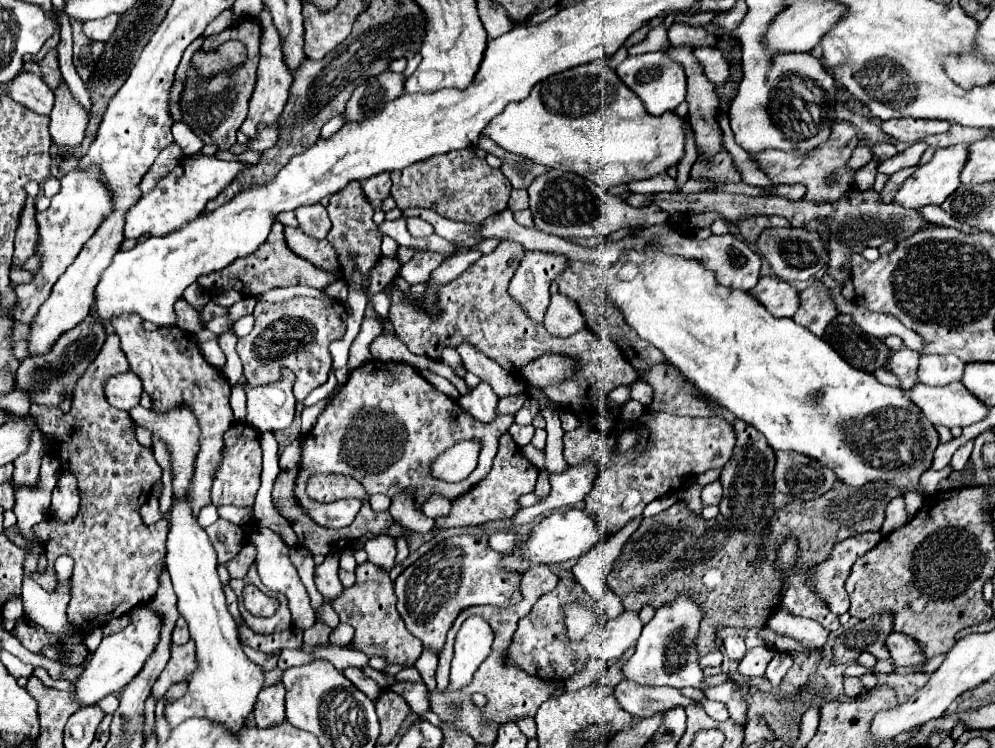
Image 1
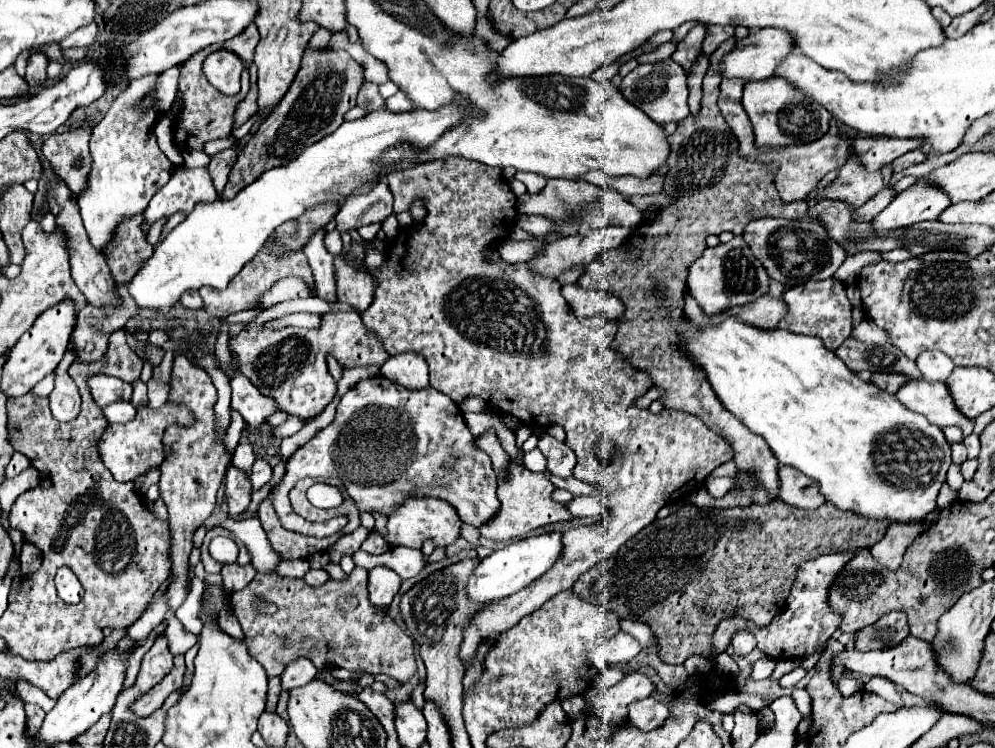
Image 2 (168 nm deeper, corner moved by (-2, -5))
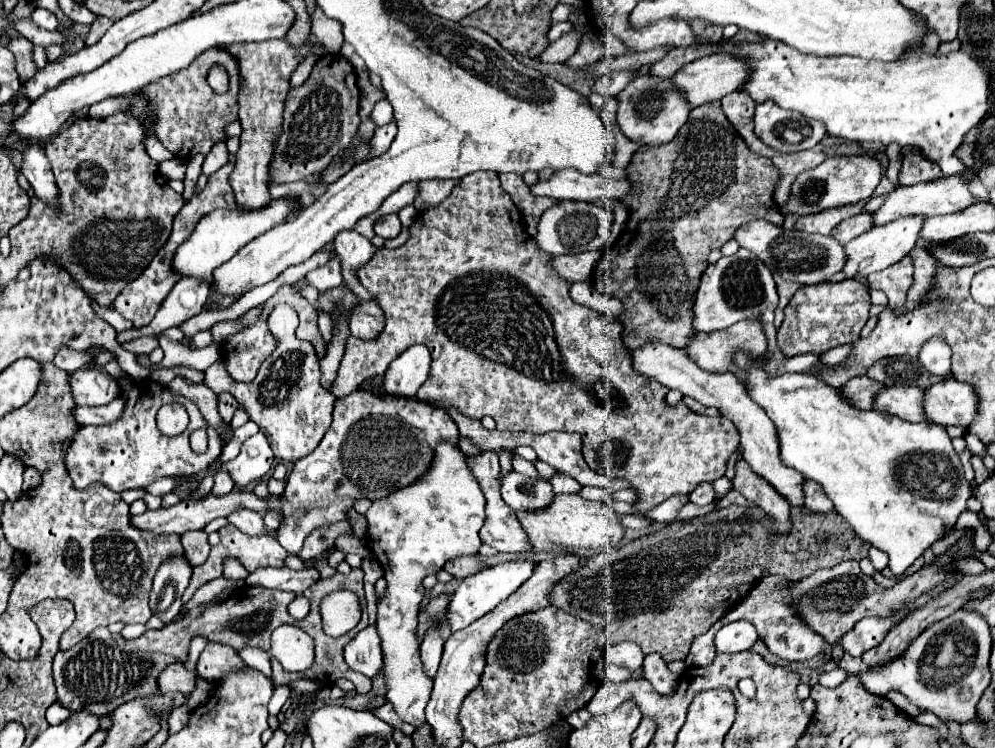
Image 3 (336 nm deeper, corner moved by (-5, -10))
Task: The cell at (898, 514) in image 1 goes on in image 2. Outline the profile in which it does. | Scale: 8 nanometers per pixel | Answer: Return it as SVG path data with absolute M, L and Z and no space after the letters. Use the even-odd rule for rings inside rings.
M914 521L914 525L890 523L886 535L882 537L882 541L878 541L878 545L870 549L870 553L874 555L874 559L878 559L888 569L898 569L902 563L904 549L920 535L922 525L924 525L922 521ZM900 535L906 535L906 539Z

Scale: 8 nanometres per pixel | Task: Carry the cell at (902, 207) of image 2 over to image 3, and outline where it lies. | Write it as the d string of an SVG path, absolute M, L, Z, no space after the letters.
M905 216L905 218L899 218L899 220L889 222L885 226L875 226L869 232L861 234L859 238L853 238L849 244L845 244L845 256L847 256L847 262L843 266L845 278L855 278L855 274L869 276L873 272L885 270L885 268L893 266L895 262L899 262L903 256L907 256L915 248L923 220L925 218Z

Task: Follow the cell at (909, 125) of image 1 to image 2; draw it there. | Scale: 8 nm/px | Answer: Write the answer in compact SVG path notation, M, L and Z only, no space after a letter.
M856 137L854 139L854 151L860 155L862 165L866 171L880 169L884 165L890 165L896 157L904 155L910 149L922 147L922 141L910 141L910 139L898 139L898 137Z

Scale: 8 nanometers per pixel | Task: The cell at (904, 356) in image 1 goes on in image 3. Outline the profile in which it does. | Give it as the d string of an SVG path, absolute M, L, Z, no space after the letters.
M861 376L861 378L849 380L849 382L841 388L841 394L843 394L843 398L845 398L851 406L857 406L859 410L871 410L871 406L873 406L873 396L877 394L879 388L881 388L879 382L873 382L871 378Z

